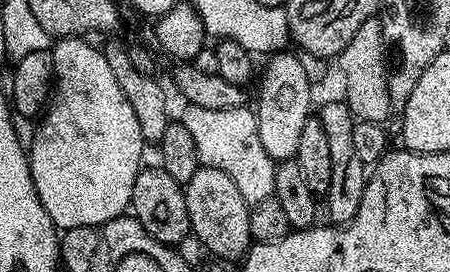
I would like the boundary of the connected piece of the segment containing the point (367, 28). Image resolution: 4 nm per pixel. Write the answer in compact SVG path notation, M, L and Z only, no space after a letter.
M374 16L359 24L359 32L351 36L351 44L343 48L339 56L339 65L347 76L347 92L344 101L349 103L349 111L354 119L362 122L388 123L391 100L387 82L390 71L387 69L387 47L380 17Z

